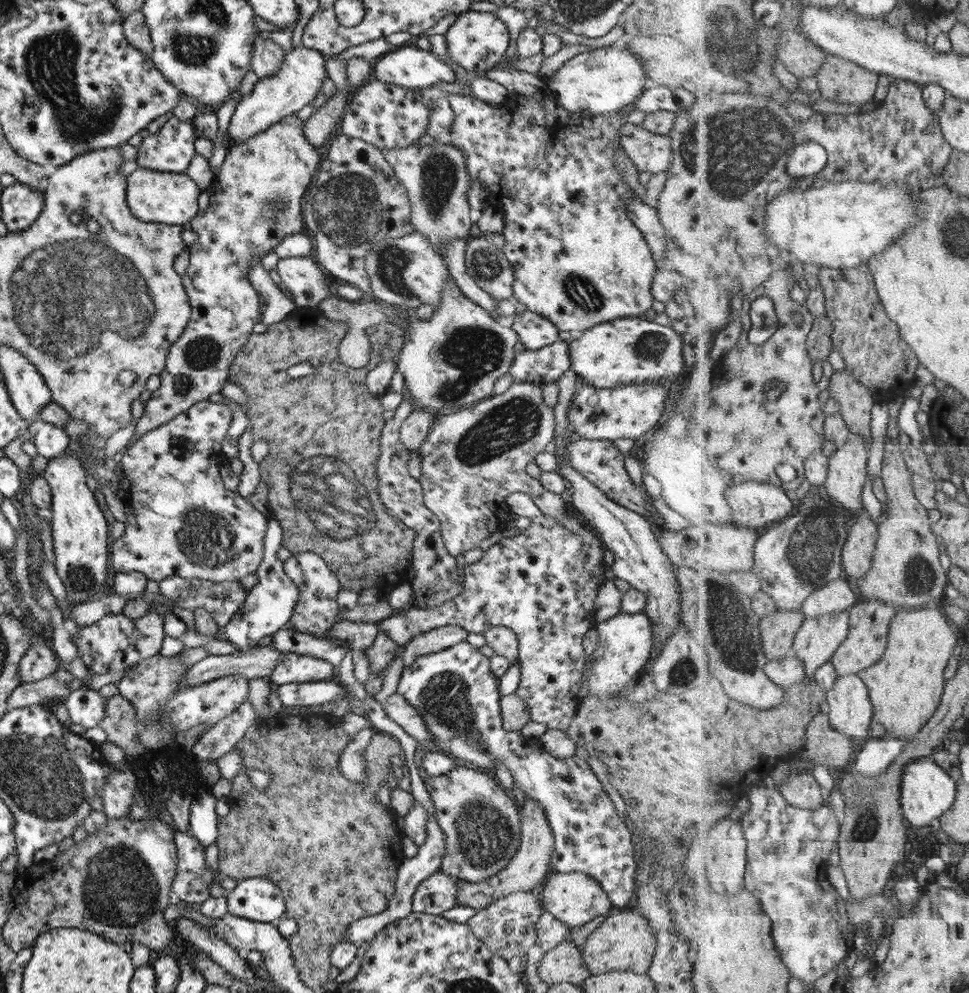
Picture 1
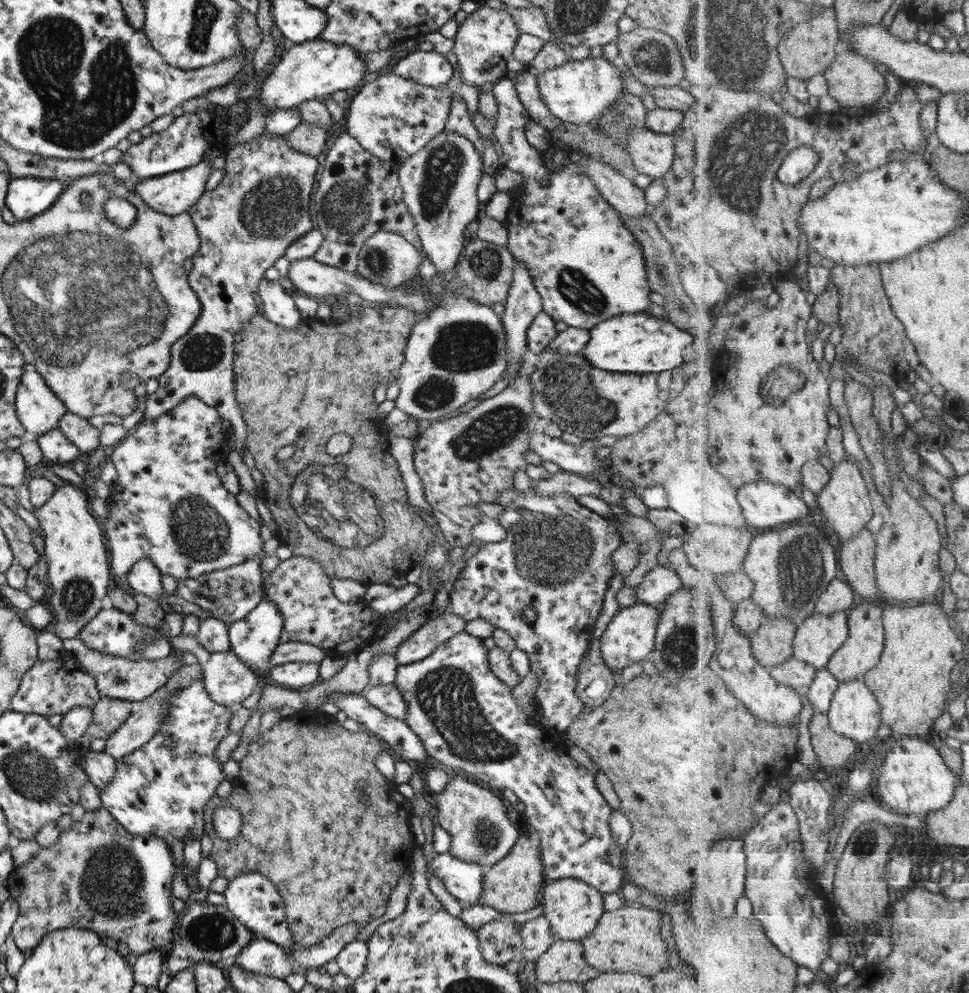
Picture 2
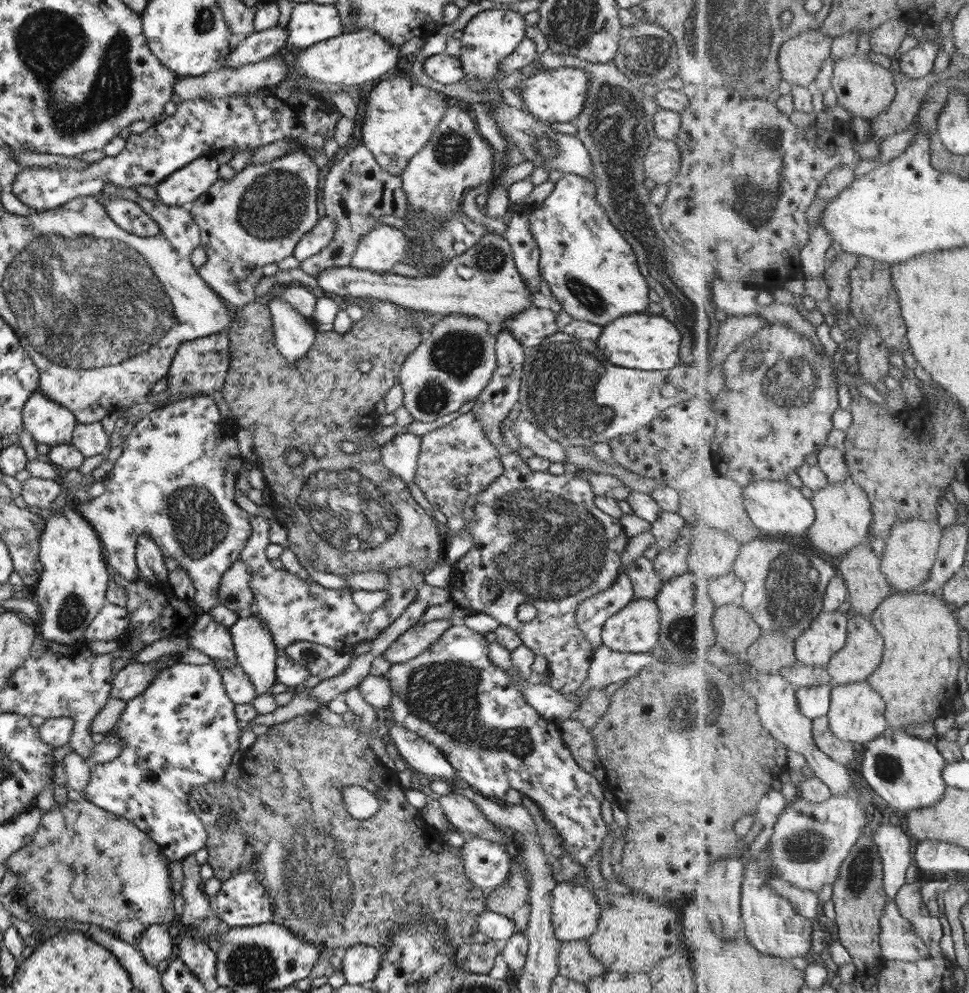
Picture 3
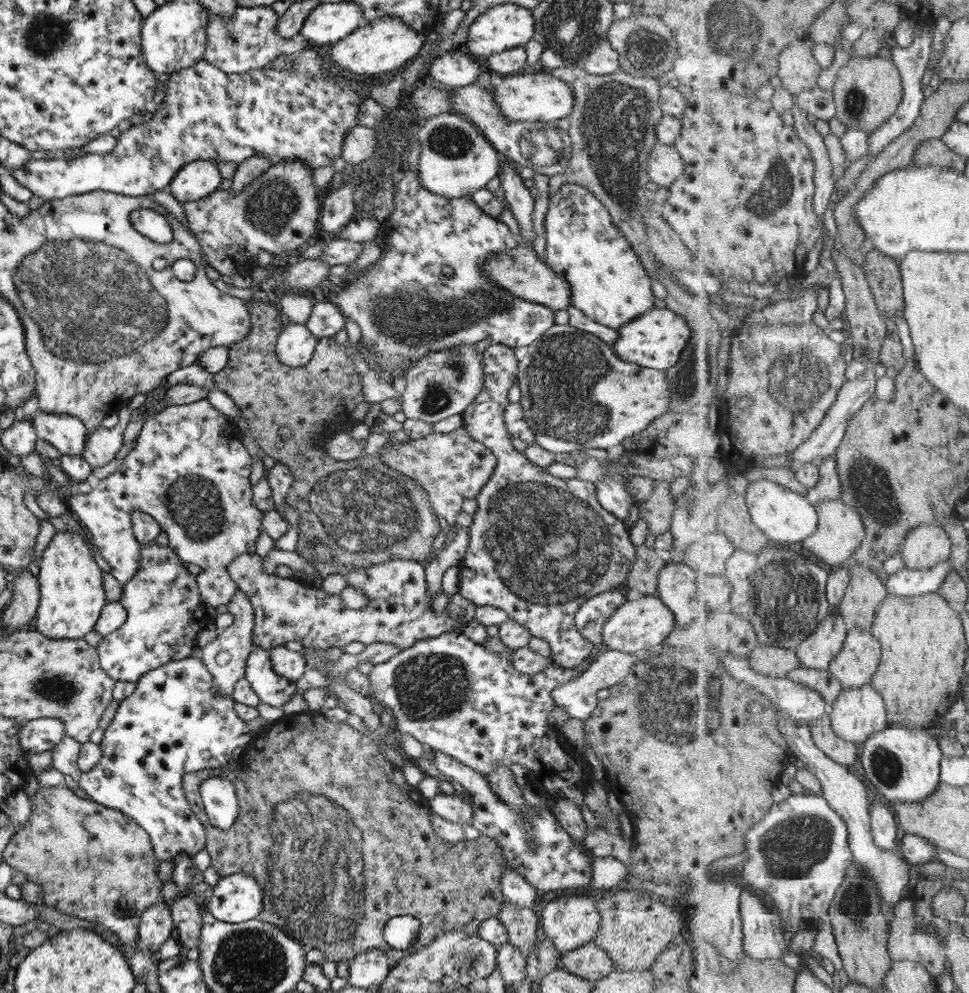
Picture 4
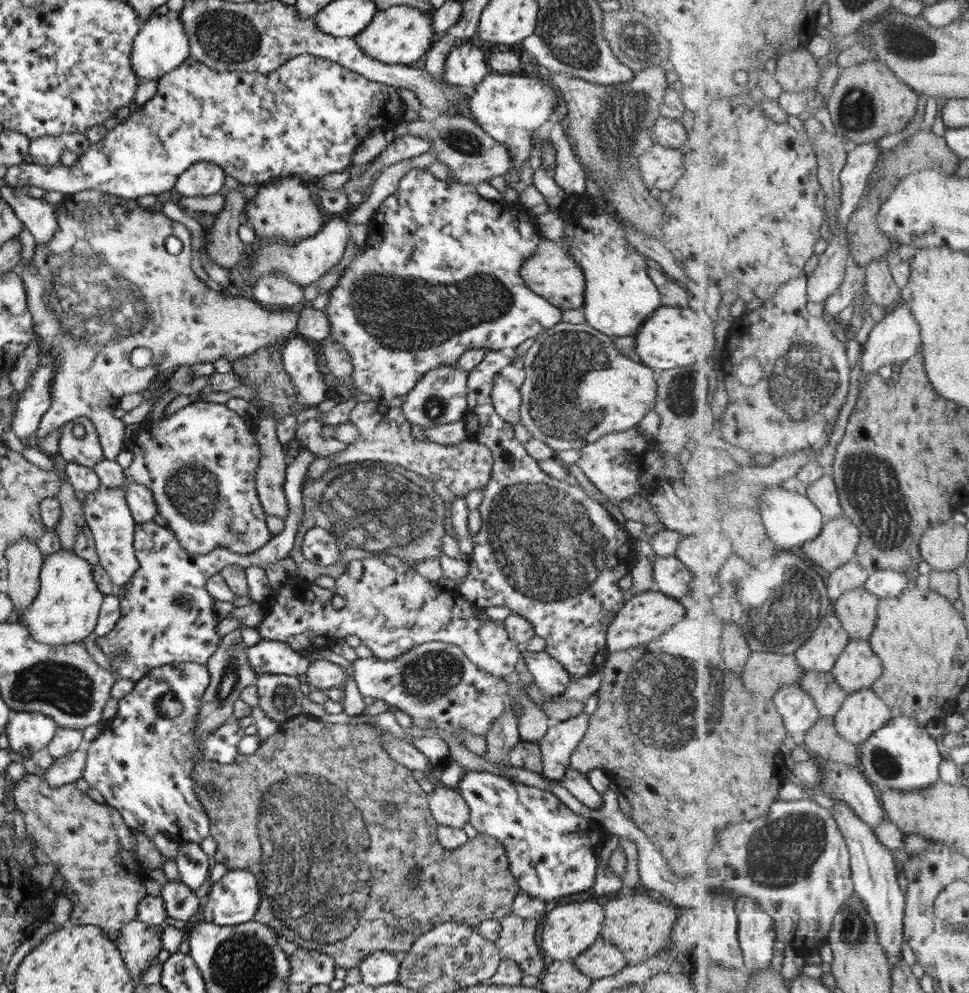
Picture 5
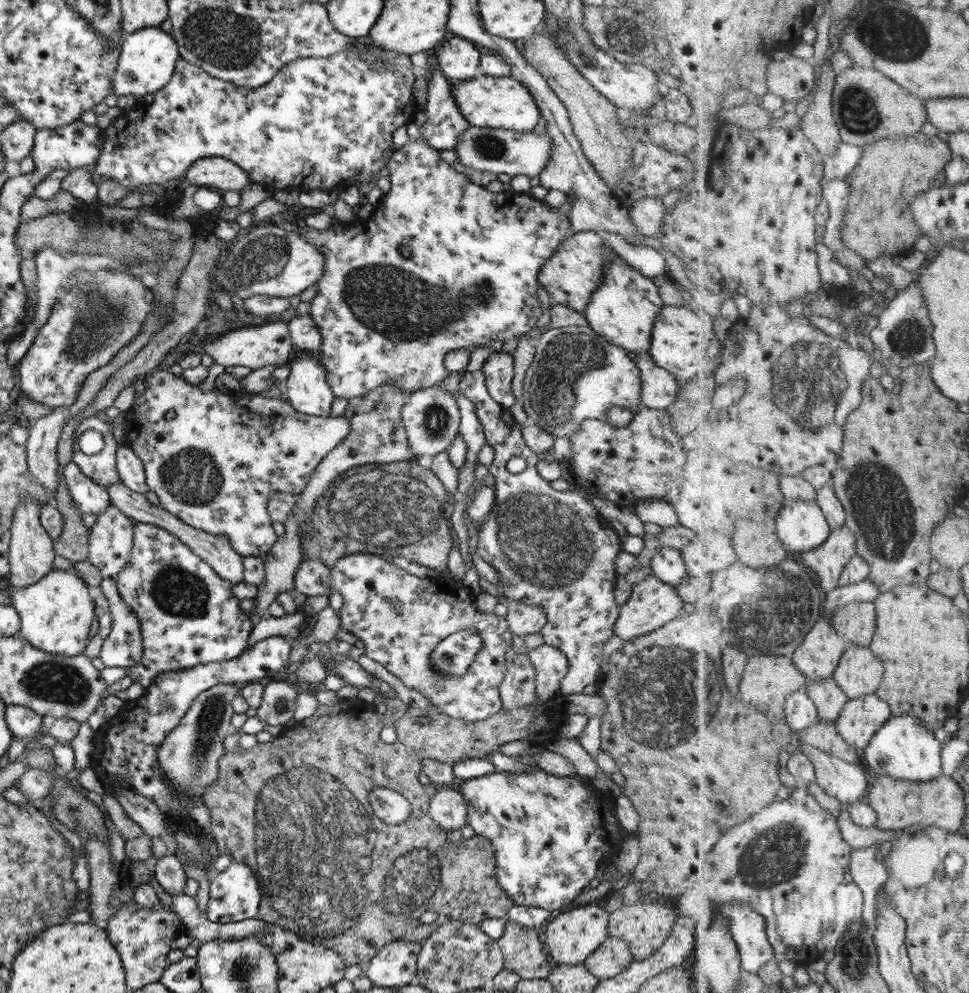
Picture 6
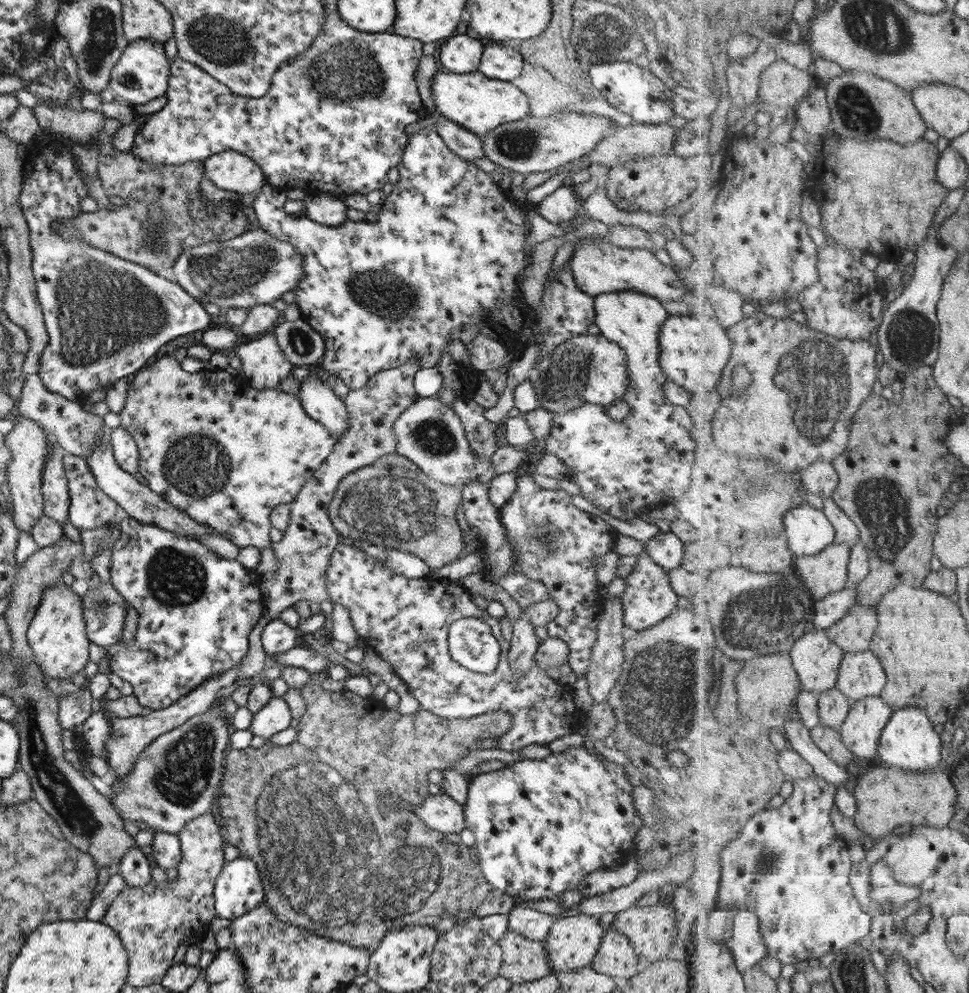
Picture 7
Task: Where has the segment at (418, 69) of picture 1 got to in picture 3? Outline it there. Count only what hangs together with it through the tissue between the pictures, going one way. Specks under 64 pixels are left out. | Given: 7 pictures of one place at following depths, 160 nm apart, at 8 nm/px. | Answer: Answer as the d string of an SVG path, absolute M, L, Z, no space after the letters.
M439 53L425 57L421 63L424 76L439 84L453 84L463 78L463 71L458 57Z

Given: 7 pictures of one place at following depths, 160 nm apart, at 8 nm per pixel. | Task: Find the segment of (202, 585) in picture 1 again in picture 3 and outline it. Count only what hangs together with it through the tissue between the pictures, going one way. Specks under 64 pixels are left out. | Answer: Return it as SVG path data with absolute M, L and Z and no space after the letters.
M238 558L224 573L217 588L218 604L239 614L254 602L249 588L248 566Z

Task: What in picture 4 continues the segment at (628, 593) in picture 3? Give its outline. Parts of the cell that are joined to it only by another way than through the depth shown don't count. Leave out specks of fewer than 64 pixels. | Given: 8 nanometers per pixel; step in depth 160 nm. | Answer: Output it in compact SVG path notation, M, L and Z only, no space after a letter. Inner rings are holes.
M625 585L617 586L617 588L609 590L609 592L601 592L601 594L597 594L597 596L593 596L593 598L587 599L575 611L573 616L575 628L577 629L577 632L580 632L581 636L593 644L593 650L591 652L592 654L599 652L600 646L604 646L604 642L602 641L603 623L609 618L609 616L611 616L611 614L613 614L613 611L618 606L621 606L621 604L626 601L625 587ZM451 631L444 632L442 635L434 636L433 638L428 638L425 640L417 640L416 643L413 643L411 646L400 650L395 656L389 658L381 664L368 665L364 668L365 674L367 674L369 679L369 690L367 698L375 698L377 702L385 706L385 709L393 716L395 722L395 730L398 737L403 736L404 734L409 734L411 738L420 742L421 745L428 746L432 750L445 753L447 756L451 756L472 768L475 772L478 772L484 778L488 778L492 768L494 767L494 762L502 764L505 768L510 768L512 764L520 764L525 768L525 772L528 774L528 782L533 782L534 787L541 790L546 795L554 794L554 796L560 796L561 798L566 798L571 800L575 806L580 809L584 806L584 789L585 786L593 784L593 781L590 777L590 769L587 763L584 761L581 755L577 755L575 751L568 747L566 741L558 729L553 727L551 724L547 723L547 714L551 712L554 708L554 702L550 697L550 692L560 684L567 682L569 679L574 679L582 671L584 671L592 662L593 657L591 654L579 663L576 667L570 669L563 669L551 665L550 667L545 667L543 670L536 672L532 675L521 674L517 672L510 663L510 659L504 657L503 655L498 655L497 653L490 653L486 651L480 644L472 642L469 640L462 632Z

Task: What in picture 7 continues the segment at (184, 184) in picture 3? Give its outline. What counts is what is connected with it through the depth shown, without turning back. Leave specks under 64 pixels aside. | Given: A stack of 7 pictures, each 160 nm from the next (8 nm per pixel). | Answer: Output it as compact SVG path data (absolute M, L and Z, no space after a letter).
M231 150L204 158L202 169L205 178L209 178L217 188L238 192L243 199L266 184L260 166L248 156Z

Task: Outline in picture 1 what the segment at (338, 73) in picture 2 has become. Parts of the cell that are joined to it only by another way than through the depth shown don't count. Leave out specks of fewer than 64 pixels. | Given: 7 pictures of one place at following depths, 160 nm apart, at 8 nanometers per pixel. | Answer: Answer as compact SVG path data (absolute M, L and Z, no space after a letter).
M304 47L301 50L295 48L284 54L284 60L277 72L259 79L247 96L239 97L226 128L224 137L226 148L245 142L250 136L265 130L281 118L294 115L303 106L311 103L322 80L327 77L323 67L325 59L325 55L321 52Z

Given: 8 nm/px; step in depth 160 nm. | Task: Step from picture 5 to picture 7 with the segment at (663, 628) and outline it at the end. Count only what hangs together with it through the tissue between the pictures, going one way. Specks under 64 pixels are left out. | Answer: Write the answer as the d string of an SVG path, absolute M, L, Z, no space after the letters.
M646 553L637 556L633 572L625 578L625 589L619 599L622 604L622 625L631 633L652 627L681 604L670 588L666 571L657 566Z

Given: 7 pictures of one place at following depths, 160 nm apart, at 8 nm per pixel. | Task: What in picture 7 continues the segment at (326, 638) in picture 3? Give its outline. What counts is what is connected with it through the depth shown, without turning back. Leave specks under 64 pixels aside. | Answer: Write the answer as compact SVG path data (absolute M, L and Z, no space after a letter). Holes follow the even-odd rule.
M338 542L330 553L325 573L325 592L331 603L339 603L348 610L348 617L358 638L371 647L393 669L393 672L406 684L411 696L435 716L452 719L474 717L489 711L503 711L512 716L512 725L505 735L496 740L497 748L504 751L517 751L528 744L545 744L572 734L581 723L584 713L575 707L571 696L572 687L561 684L545 675L541 666L530 669L529 675L513 674L506 654L510 643L501 637L499 621L479 609L471 601L471 595L458 587L455 581L447 578L425 577L405 578L397 575L373 557L366 555L354 543ZM475 617L489 625L490 633L499 643L500 653L497 666L490 673L478 673L463 668L448 653L446 636L449 625L460 618Z

